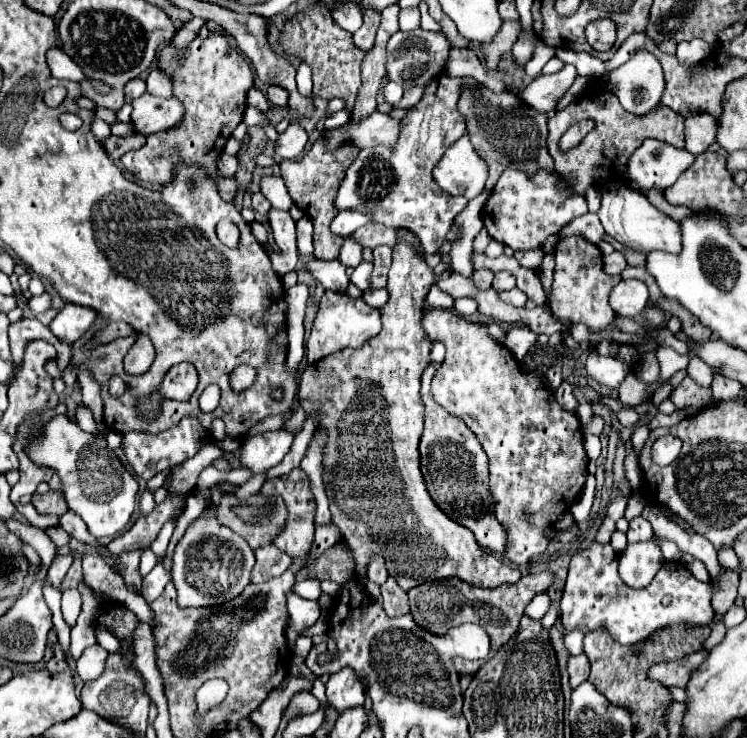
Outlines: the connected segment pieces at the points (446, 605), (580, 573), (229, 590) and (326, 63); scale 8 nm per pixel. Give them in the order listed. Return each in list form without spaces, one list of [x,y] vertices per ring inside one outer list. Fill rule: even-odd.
[[[535,573],[535,575],[523,575],[517,583],[499,585],[495,589],[481,589],[473,585],[463,585],[459,579],[441,579],[441,581],[429,581],[421,583],[413,589],[409,589],[409,605],[411,605],[411,617],[413,621],[435,635],[445,635],[451,627],[457,627],[461,623],[477,623],[491,635],[491,653],[487,659],[491,659],[501,645],[505,645],[511,637],[515,637],[519,629],[519,621],[523,617],[525,607],[529,601],[537,595],[547,591],[551,585],[551,573]]]
[[[593,541],[587,549],[581,549],[571,557],[561,597],[561,621],[567,631],[581,629],[583,633],[589,633],[603,625],[621,645],[635,645],[667,625],[711,625],[715,615],[709,603],[711,585],[695,579],[683,563],[665,563],[645,589],[627,587],[617,575],[617,565],[619,555],[609,543]]]
[[[205,513],[193,521],[173,553],[171,577],[177,589],[179,607],[213,607],[231,601],[243,593],[243,587],[249,583],[251,569],[255,565],[253,549],[247,541],[231,531],[229,527],[217,523]],[[209,561],[209,573],[201,571],[201,563]]]
[[[313,5],[305,13],[295,15],[285,25],[281,43],[283,43],[287,55],[295,55],[309,63],[309,67],[313,71],[313,95],[315,97],[323,97],[327,101],[341,97],[347,101],[347,111],[351,111],[357,89],[361,85],[361,63],[365,59],[365,51],[361,51],[353,45],[351,33],[341,29],[333,21],[333,17],[331,17],[329,9],[325,9],[325,5]]]

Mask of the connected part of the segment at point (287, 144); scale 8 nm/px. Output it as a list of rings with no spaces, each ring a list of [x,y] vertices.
[[[291,123],[283,133],[279,133],[279,139],[275,143],[275,153],[281,159],[297,159],[307,145],[307,133],[299,123]]]

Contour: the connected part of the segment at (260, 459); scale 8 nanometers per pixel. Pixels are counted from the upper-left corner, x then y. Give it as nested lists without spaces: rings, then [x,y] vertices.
[[[287,429],[267,431],[263,435],[255,435],[241,445],[241,461],[243,467],[253,469],[253,473],[263,473],[285,457],[293,443],[293,433]]]

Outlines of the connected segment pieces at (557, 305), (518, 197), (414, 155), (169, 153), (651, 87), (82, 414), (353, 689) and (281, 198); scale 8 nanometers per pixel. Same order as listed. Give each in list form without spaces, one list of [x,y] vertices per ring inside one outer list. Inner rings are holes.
[[[581,235],[561,237],[555,245],[555,281],[553,281],[553,297],[551,311],[561,321],[585,323],[591,329],[607,329],[609,321],[613,321],[615,313],[609,307],[609,289],[621,281],[617,275],[609,275],[603,271],[601,251],[595,243],[587,241]]]
[[[505,169],[493,187],[485,207],[483,207],[483,225],[487,233],[511,247],[513,251],[539,249],[549,235],[557,235],[569,221],[587,213],[587,201],[575,191],[575,187],[557,171],[539,169],[533,177],[525,171]]]
[[[441,73],[425,87],[423,99],[403,119],[401,141],[397,141],[393,149],[381,145],[361,149],[339,187],[337,209],[365,209],[365,213],[373,213],[377,223],[413,231],[421,239],[425,251],[441,249],[455,215],[467,205],[461,197],[449,197],[449,193],[435,183],[431,173],[445,149],[465,135],[465,121],[461,121],[457,113],[461,85],[461,79],[449,79]]]
[[[209,33],[205,41],[195,39],[185,51],[175,51],[173,47],[163,49],[159,67],[173,77],[173,95],[185,103],[185,119],[165,133],[149,135],[147,143],[137,151],[125,153],[121,163],[137,179],[161,187],[173,181],[179,163],[199,165],[211,179],[215,179],[217,157],[221,155],[233,129],[243,119],[245,93],[253,87],[253,71],[245,57],[219,33]]]
[[[637,51],[627,63],[623,63],[621,67],[605,73],[601,77],[601,81],[619,99],[619,103],[633,115],[643,115],[643,113],[651,111],[659,103],[663,87],[665,87],[661,63],[653,53],[647,53],[647,51]]]
[[[83,403],[77,407],[77,411],[75,411],[75,421],[77,421],[77,425],[81,427],[81,429],[85,429],[85,431],[89,431],[89,433],[93,433],[93,429],[97,427],[97,423],[95,423],[95,419],[93,419],[93,411],[89,409],[89,407],[85,407]]]
[[[343,667],[339,673],[333,673],[327,681],[327,699],[341,713],[343,709],[363,705],[363,685],[357,673],[351,667]]]
[[[263,175],[261,177],[261,193],[269,199],[269,203],[273,205],[273,209],[281,209],[281,211],[289,211],[293,207],[293,201],[287,193],[285,181],[277,175]]]

